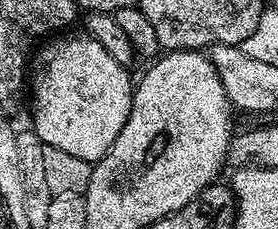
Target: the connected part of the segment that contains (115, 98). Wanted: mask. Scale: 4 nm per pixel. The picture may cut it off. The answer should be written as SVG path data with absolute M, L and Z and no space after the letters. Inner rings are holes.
M88 33L67 35L52 38L52 43L44 42L43 48L36 50L33 59L39 62L35 71L35 123L33 130L41 137L44 147L61 149L65 153L73 153L73 157L81 157L93 165L98 163L107 150L117 141L117 133L131 116L131 96L133 79L126 66L119 64L109 55L101 43Z

